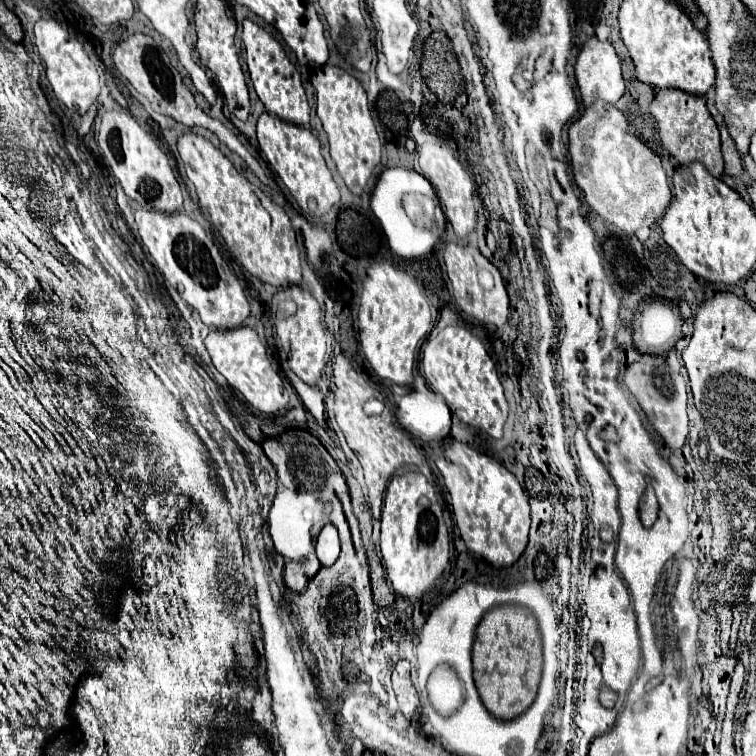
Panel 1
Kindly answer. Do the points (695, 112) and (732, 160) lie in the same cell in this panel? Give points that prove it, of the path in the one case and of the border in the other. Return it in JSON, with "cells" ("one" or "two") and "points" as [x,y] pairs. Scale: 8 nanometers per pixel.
{"cells":"two","points":[[705,97],[707,110],[709,110],[711,116],[715,119],[715,122],[717,123],[717,126],[720,130],[721,150],[724,158],[724,173]]}

